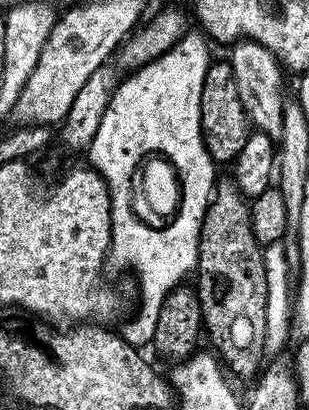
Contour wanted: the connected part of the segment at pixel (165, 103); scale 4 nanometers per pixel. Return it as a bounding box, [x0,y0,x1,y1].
[86,33,216,349]

